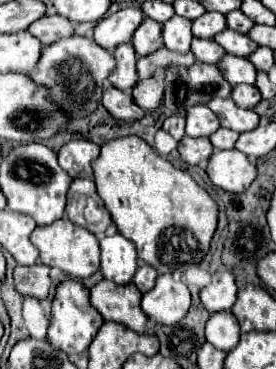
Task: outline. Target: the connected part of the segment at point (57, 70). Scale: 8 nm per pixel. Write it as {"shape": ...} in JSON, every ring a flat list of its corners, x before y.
{"shape":[[74,34,44,48,36,70,32,72,32,78,44,86,50,86,56,102,62,102,62,106,72,112,72,118,82,118,94,112,94,108,102,100,102,84,112,72,114,64,116,60,108,50,104,50,90,38]]}

